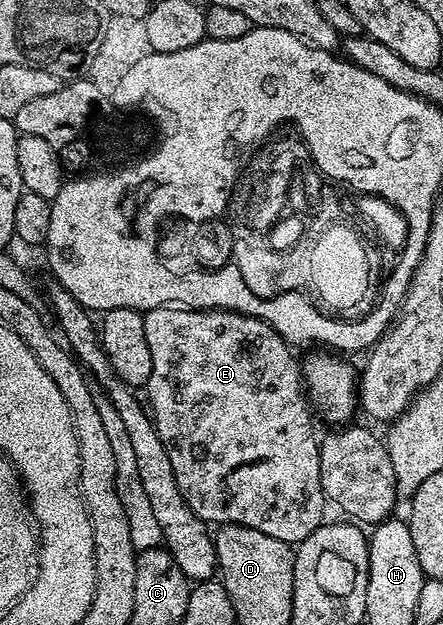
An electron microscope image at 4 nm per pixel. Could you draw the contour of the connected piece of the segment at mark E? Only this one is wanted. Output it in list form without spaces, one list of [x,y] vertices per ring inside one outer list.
[[[162,307],[159,309],[148,310],[144,314],[145,330],[147,331],[147,347],[151,347],[151,379],[147,386],[149,392],[149,405],[147,401],[147,409],[153,419],[153,426],[159,431],[159,439],[163,439],[163,447],[167,451],[167,459],[171,459],[171,471],[175,475],[175,483],[179,487],[179,491],[183,495],[183,499],[191,507],[191,511],[195,511],[195,515],[200,521],[212,523],[214,526],[222,525],[242,525],[243,527],[251,527],[255,531],[263,531],[263,535],[271,535],[271,539],[279,539],[290,543],[301,542],[311,535],[316,528],[322,525],[325,516],[325,505],[327,506],[327,498],[321,490],[321,472],[319,471],[319,463],[321,462],[321,447],[319,444],[318,434],[313,434],[313,417],[310,402],[307,400],[307,389],[303,384],[303,367],[299,361],[293,358],[294,350],[291,348],[290,342],[283,339],[280,332],[276,333],[271,326],[265,321],[260,321],[257,317],[248,317],[248,312],[234,311],[231,309],[186,309],[184,307]]]

